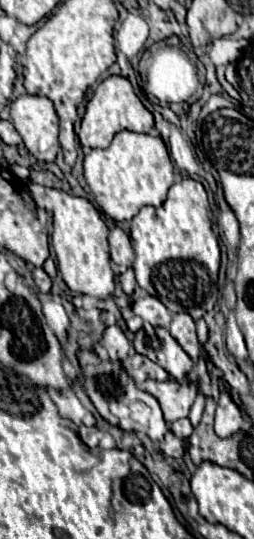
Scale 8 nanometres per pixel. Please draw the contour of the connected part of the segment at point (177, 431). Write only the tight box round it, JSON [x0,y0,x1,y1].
[170,419,194,439]

